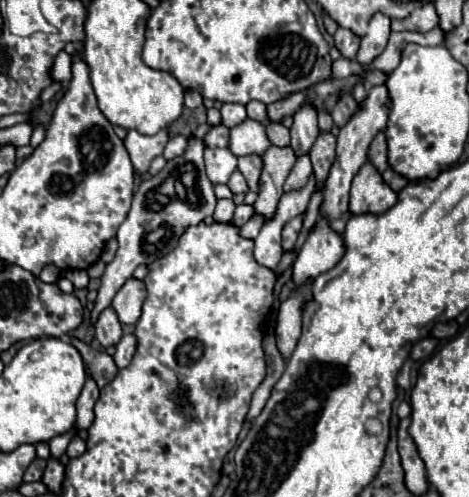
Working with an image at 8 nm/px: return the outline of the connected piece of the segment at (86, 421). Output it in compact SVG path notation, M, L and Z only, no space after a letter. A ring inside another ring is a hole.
M87 377L87 383L77 399L77 423L75 423L75 429L77 431L83 431L83 429L89 429L89 425L93 423L93 405L99 397L99 389L95 385L95 381L91 377Z

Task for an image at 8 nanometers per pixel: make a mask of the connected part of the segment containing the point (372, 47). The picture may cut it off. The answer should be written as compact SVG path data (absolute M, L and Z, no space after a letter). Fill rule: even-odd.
M375 13L371 17L369 31L367 31L365 37L361 37L361 47L359 47L359 53L355 57L357 63L369 65L371 61L375 61L385 51L385 45L387 45L389 35L391 35L389 25L391 25L391 21L383 13Z

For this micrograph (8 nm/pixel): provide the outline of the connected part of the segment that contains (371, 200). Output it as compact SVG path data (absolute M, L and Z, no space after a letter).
M365 163L353 179L351 185L351 203L349 211L353 215L359 213L383 213L397 203L397 193L385 185L381 173L373 163Z

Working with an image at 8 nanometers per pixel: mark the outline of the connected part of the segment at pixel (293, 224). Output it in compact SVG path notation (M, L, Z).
M303 215L291 219L291 221L285 225L285 229L283 229L283 233L281 233L281 237L283 237L281 245L283 245L283 251L285 251L285 253L293 251L295 241L297 241L297 235L299 235L299 231L301 231L301 225L303 225Z

